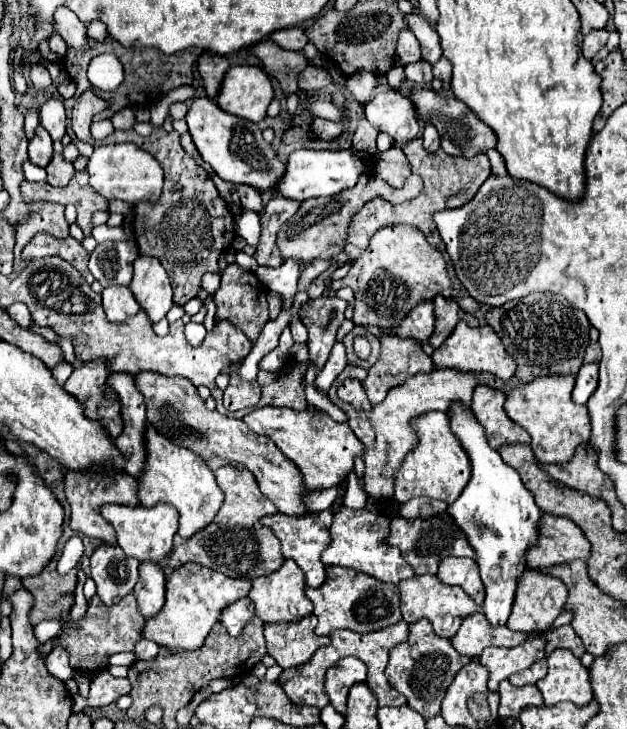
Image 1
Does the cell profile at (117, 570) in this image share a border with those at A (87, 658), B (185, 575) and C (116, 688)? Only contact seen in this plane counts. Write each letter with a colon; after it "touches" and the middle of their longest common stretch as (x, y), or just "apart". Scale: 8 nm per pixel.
A: touches (112, 604)
B: apart
C: apart

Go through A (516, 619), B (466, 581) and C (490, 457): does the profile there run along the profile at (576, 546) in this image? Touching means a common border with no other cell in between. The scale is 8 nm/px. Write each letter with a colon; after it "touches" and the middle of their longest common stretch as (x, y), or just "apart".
A: touches (534, 569)
B: apart
C: touches (537, 542)

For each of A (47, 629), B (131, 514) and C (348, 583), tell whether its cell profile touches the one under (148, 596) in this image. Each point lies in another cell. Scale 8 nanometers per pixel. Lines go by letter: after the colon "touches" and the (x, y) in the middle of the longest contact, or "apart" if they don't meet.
A: apart
B: touches (150, 561)
C: apart

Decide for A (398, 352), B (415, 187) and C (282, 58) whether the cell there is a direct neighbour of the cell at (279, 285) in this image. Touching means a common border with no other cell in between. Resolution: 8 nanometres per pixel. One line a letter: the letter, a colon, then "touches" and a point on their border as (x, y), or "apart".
A: apart
B: touches (293, 258)
C: apart

